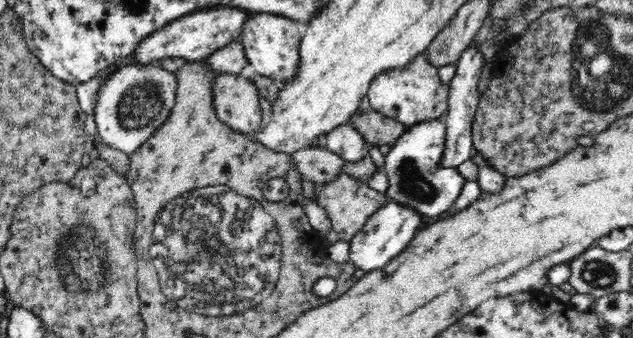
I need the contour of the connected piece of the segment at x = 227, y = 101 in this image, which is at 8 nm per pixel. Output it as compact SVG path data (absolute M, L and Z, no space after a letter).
M220 73L213 84L213 106L220 122L253 138L262 124L262 109L256 85L244 76Z

